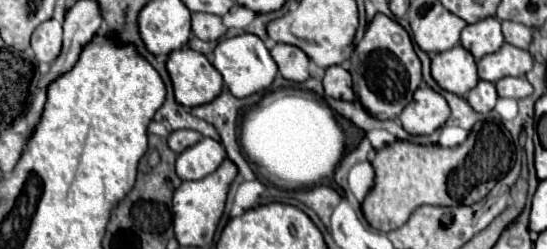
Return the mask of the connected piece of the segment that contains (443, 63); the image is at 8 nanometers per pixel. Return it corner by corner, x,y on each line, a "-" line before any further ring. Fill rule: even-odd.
461,45
437,53
431,59
431,75
441,89
459,97
465,97
479,83
475,59

